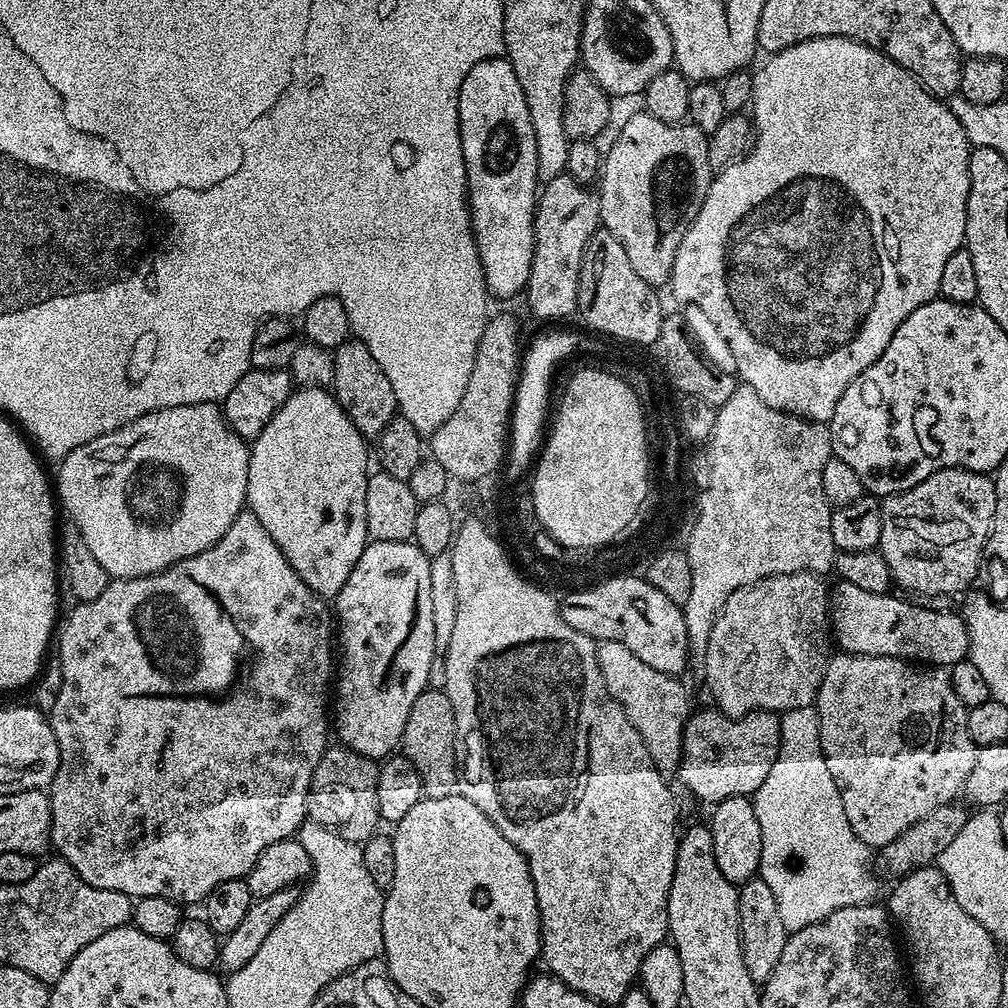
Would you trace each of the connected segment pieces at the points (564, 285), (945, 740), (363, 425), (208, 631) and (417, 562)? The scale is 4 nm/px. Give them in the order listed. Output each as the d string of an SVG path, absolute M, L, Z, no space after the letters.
M567 174L547 181L548 188L539 193L534 222L534 254L526 289L528 308L540 320L560 320L577 311L578 278L586 242L600 222L600 197L591 187L581 186Z
M841 651L839 655L833 655L829 659L828 669L822 678L822 686L816 695L814 707L820 723L820 745L824 751L826 766L830 766L830 774L840 787L842 806L846 806L846 818L850 822L850 830L854 830L854 834L858 834L858 838L863 844L867 844L869 849L879 850L894 842L894 838L898 838L898 834L914 826L914 822L926 818L926 814L930 814L938 806L953 803L963 793L966 778L970 778L970 770L974 770L974 758L978 746L970 738L968 709L958 698L958 694L954 694L952 677L947 671L936 666L917 666L896 656L853 656L852 653L845 651Z
M349 338L335 348L330 388L350 422L354 422L354 426L366 438L379 438L382 430L386 430L386 426L398 414L396 395L390 386L390 378L386 378L382 366L378 366L374 354L366 350L361 340Z
M250 510L236 515L234 522L230 522L230 530L226 530L226 534L222 534L222 538L218 538L218 542L214 542L214 546L202 550L202 554L194 554L190 558L178 561L177 564L172 564L166 570L149 576L126 578L125 580L109 579L106 590L102 590L102 594L98 594L98 598L77 603L75 605L77 608L65 618L64 625L62 625L62 620L58 628L62 690L58 690L54 710L50 713L50 723L54 730L54 738L58 742L58 754L60 755L58 770L54 774L48 792L48 801L52 811L50 844L53 849L56 847L55 855L59 859L65 860L90 886L98 886L102 890L118 890L133 898L161 896L175 900L181 906L187 906L187 904L199 905L210 894L210 890L214 890L214 886L218 886L222 882L247 877L248 871L252 869L254 862L258 862L258 858L262 854L262 850L266 850L266 846L274 846L274 842L293 839L308 815L308 791L312 775L322 758L324 749L330 744L330 740L328 740L328 732L330 736L330 680L328 684L328 675L331 672L333 675L334 672L334 616L329 605L327 608L324 604L327 603L312 592L310 586L306 586L306 582L302 582L302 578L294 570L294 566L290 566L290 562L284 557L282 550L278 550L274 538L270 538L266 526L262 526L262 522L258 522L258 518Z
M372 540L362 550L362 558L350 570L350 578L342 586L342 590L334 597L334 616L338 621L338 676L340 681L334 684L334 732L340 735L339 743L345 748L353 748L358 754L373 758L384 758L393 751L392 748L401 743L406 730L406 718L410 718L410 706L418 699L425 688L429 687L428 675L432 659L438 653L434 642L434 609L430 603L430 558L415 542L403 540L402 542L382 542Z

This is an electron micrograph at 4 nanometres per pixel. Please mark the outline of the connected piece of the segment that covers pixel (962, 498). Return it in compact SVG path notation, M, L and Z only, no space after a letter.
M943 468L930 478L918 482L905 492L897 492L894 496L883 497L880 513L882 514L882 538L880 539L879 552L886 558L886 566L890 566L890 574L897 585L901 584L908 592L921 592L924 596L952 596L955 592L963 593L973 587L972 579L976 576L976 571L980 568L980 555L989 543L992 535L992 519L994 518L994 506L996 505L996 481L991 475L982 472L971 472L965 468Z

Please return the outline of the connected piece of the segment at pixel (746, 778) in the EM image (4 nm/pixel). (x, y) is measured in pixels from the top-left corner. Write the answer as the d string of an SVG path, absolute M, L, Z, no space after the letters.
M715 706L693 711L684 727L684 741L678 777L708 806L735 796L753 797L766 782L780 749L780 716L775 712L751 712L742 717L728 716Z

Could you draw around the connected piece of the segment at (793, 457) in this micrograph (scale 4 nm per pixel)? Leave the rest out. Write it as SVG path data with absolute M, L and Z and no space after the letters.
M740 382L734 394L730 394L723 406L716 409L710 439L708 449L714 458L711 460L711 491L704 495L703 515L694 516L691 521L692 533L686 543L690 562L690 598L686 598L682 605L686 634L696 636L696 642L688 642L688 651L696 658L703 658L706 654L716 616L734 590L778 574L831 573L838 555L834 534L830 534L830 518L834 509L822 494L822 466L833 459L832 433L827 423L779 412L774 406L762 402L749 384Z

